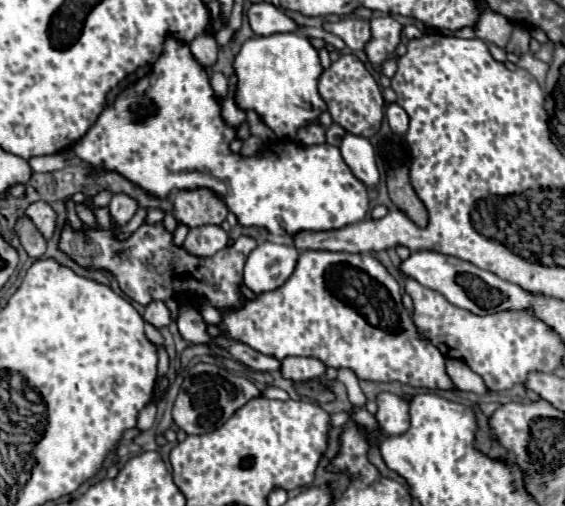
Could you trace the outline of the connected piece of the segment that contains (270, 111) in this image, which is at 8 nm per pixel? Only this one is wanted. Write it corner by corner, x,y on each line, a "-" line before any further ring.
275,33
245,41
235,57
233,73
237,77
237,107
255,111
279,139
293,141
301,127
315,123
327,109
317,89
319,75
323,73
317,49
301,33

